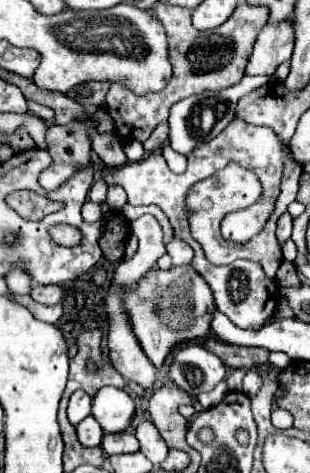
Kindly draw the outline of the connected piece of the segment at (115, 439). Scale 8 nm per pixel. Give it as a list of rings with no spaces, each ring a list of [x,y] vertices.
[[[113,433],[105,435],[101,441],[101,447],[107,455],[117,455],[117,453],[137,453],[139,443],[137,437],[131,433]]]

